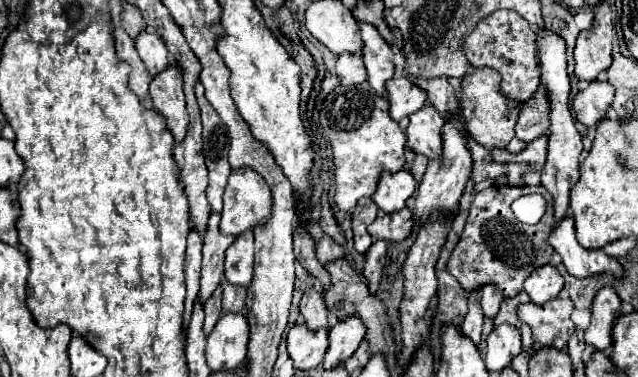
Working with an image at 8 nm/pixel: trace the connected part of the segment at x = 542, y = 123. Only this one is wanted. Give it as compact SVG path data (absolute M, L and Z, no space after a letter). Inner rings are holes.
M540 86L536 90L536 94L528 102L524 102L520 108L520 120L516 124L516 138L524 140L528 144L536 136L544 134L544 130L548 130L548 126L550 126L548 100Z

